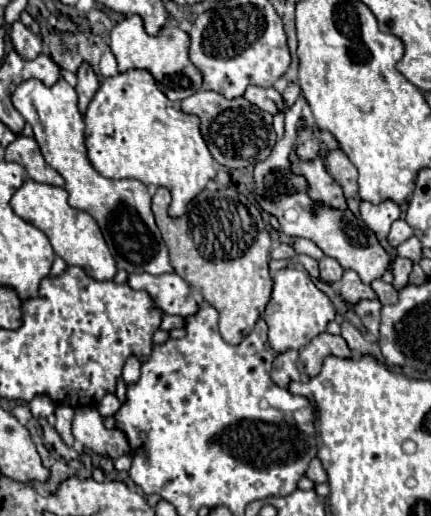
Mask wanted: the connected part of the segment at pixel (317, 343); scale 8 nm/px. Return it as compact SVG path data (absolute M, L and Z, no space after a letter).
M323 332L323 334L315 336L305 348L299 350L297 368L301 372L305 372L307 376L317 376L321 372L325 356L329 356L329 354L349 358L351 350L341 336L333 336L329 332Z

